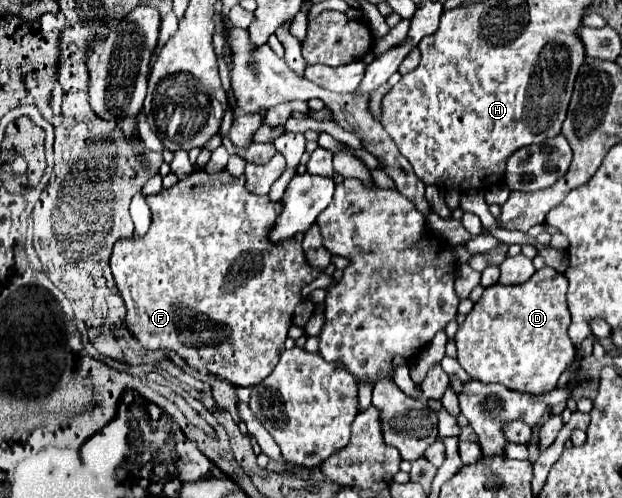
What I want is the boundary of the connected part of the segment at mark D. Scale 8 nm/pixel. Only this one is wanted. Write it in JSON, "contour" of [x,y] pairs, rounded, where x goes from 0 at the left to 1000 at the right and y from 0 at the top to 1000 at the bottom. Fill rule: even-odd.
{"contour":[[[876,534],[863,542],[850,566],[831,574],[793,570],[780,578],[770,606],[764,606],[760,622],[751,631],[748,647],[738,655],[732,671],[735,687],[735,723],[744,743],[773,767],[802,767],[822,783],[847,787],[847,791],[876,791],[895,775],[899,755],[921,731],[928,719],[928,699],[915,683],[912,659],[918,651],[918,635],[912,622],[912,562],[902,546]]]}

